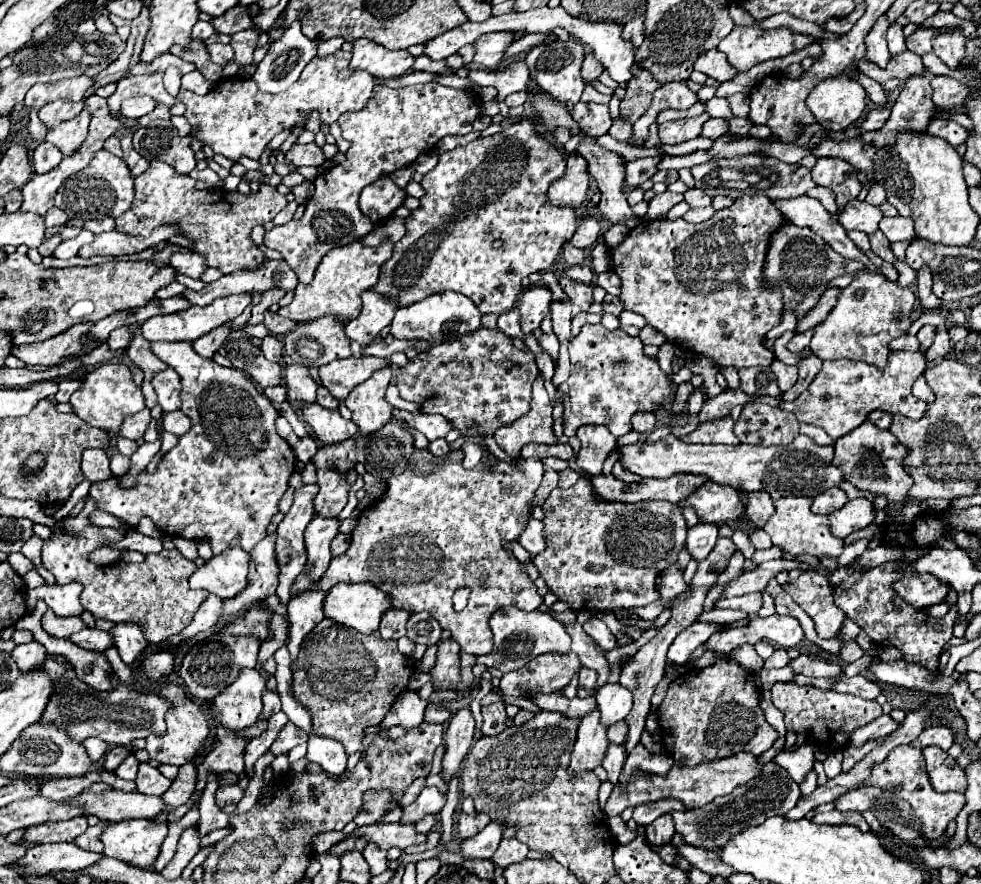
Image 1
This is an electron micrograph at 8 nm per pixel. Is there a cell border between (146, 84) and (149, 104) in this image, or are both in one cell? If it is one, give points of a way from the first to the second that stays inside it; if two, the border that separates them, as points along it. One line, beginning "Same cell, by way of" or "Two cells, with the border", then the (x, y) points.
Two cells, with the border (119, 117), (122, 103), (126, 99), (134, 98), (137, 96), (148, 96), (157, 102)

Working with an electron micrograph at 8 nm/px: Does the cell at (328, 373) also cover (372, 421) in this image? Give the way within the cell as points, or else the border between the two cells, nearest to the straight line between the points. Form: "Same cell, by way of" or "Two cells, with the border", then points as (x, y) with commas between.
Two cells, with the border (343, 403), (356, 385), (360, 385), (360, 383), (369, 379), (376, 371), (391, 367)

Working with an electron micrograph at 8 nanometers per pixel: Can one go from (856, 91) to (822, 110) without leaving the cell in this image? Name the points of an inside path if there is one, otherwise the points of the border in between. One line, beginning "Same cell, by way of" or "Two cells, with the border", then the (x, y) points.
Same cell, by way of (823, 116)

